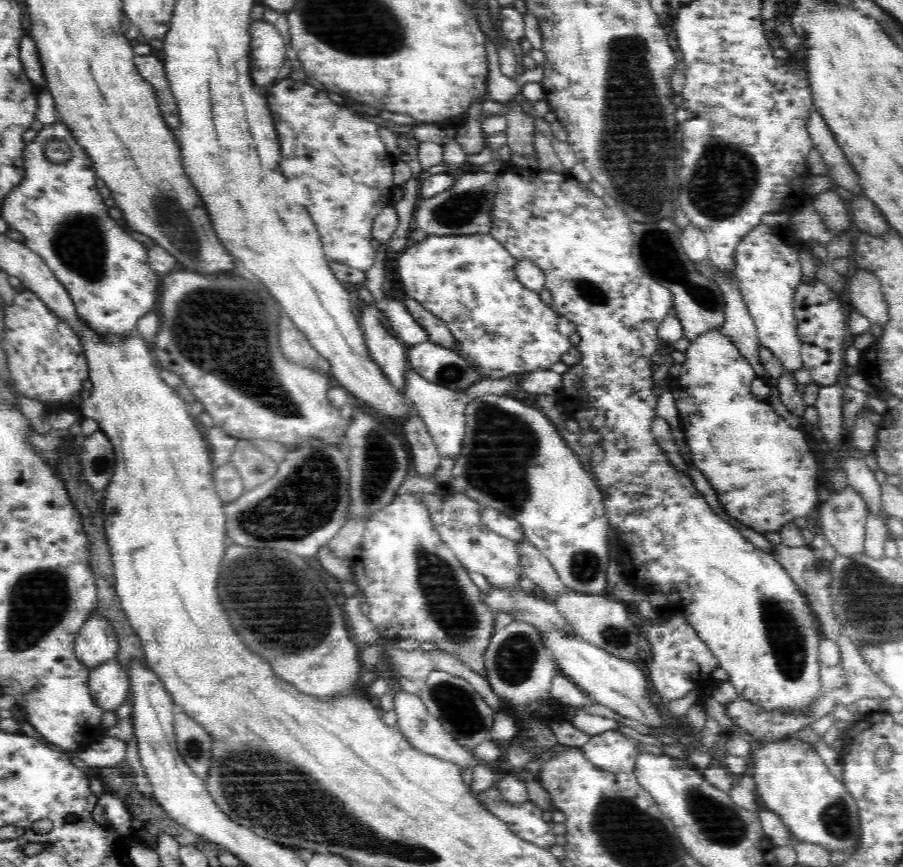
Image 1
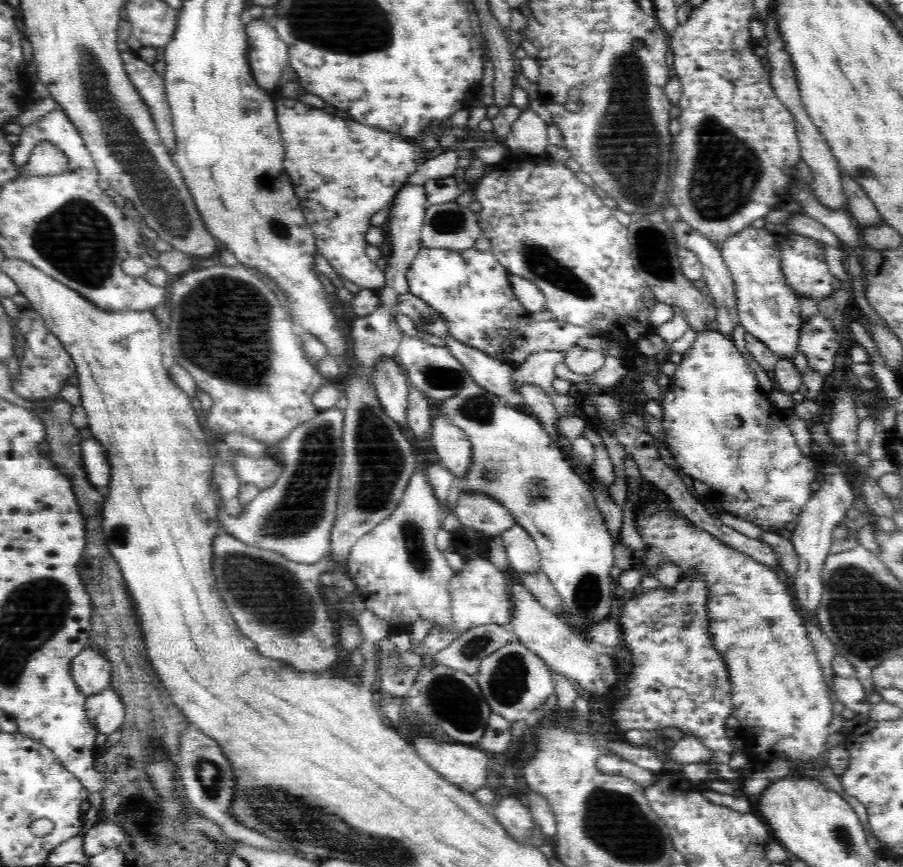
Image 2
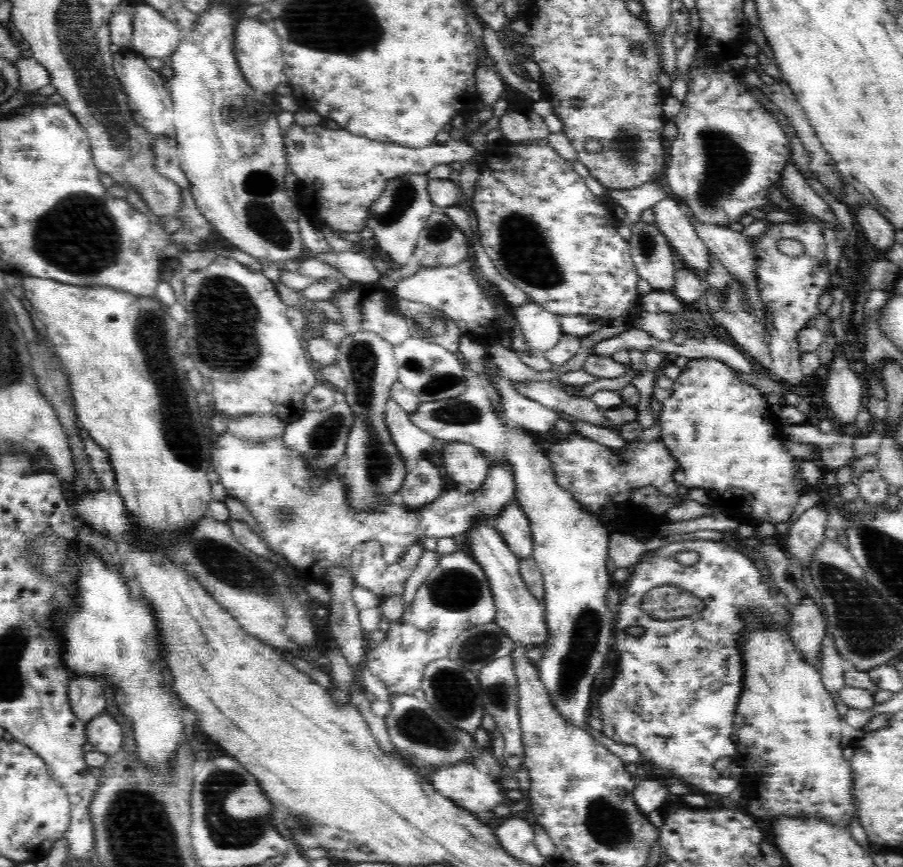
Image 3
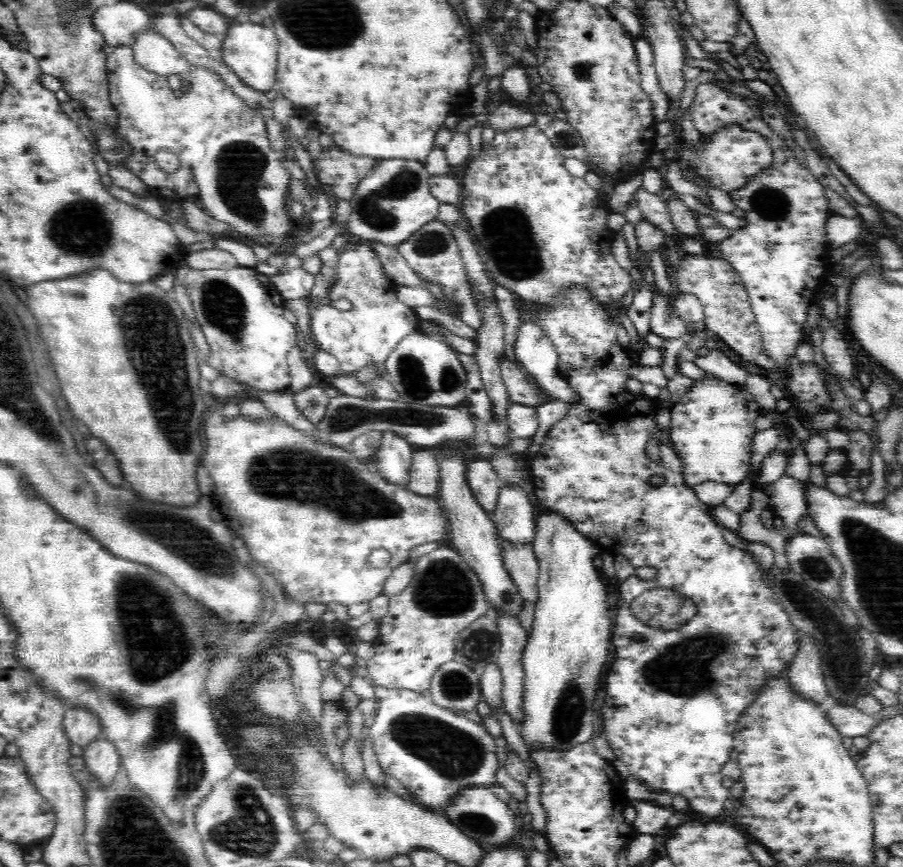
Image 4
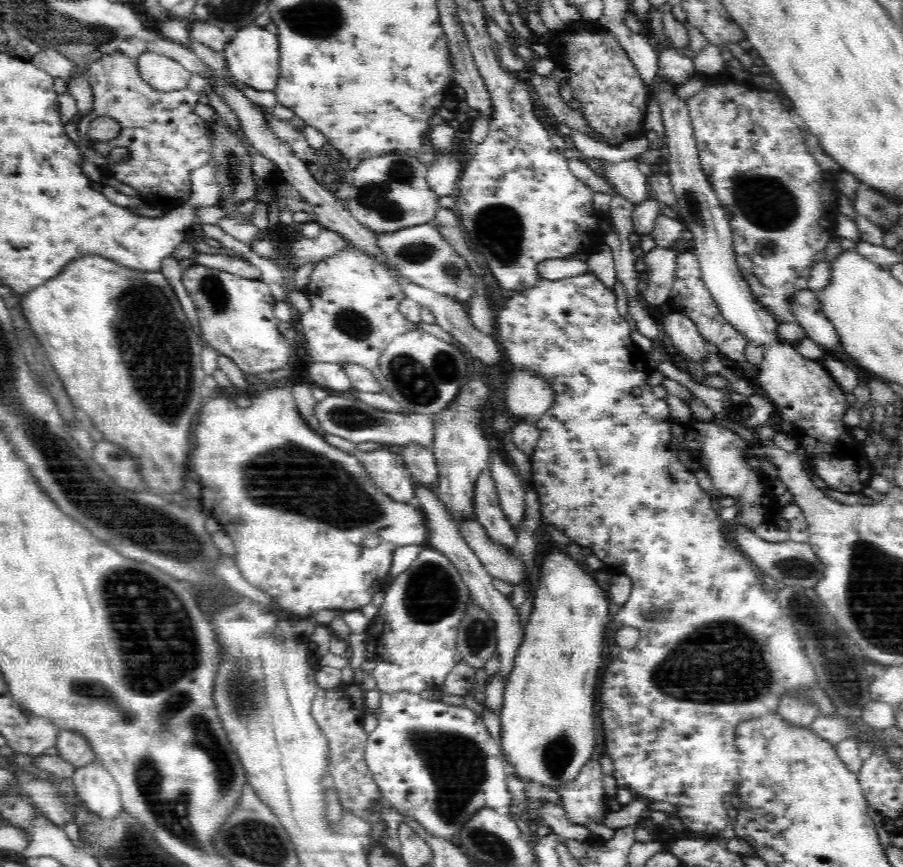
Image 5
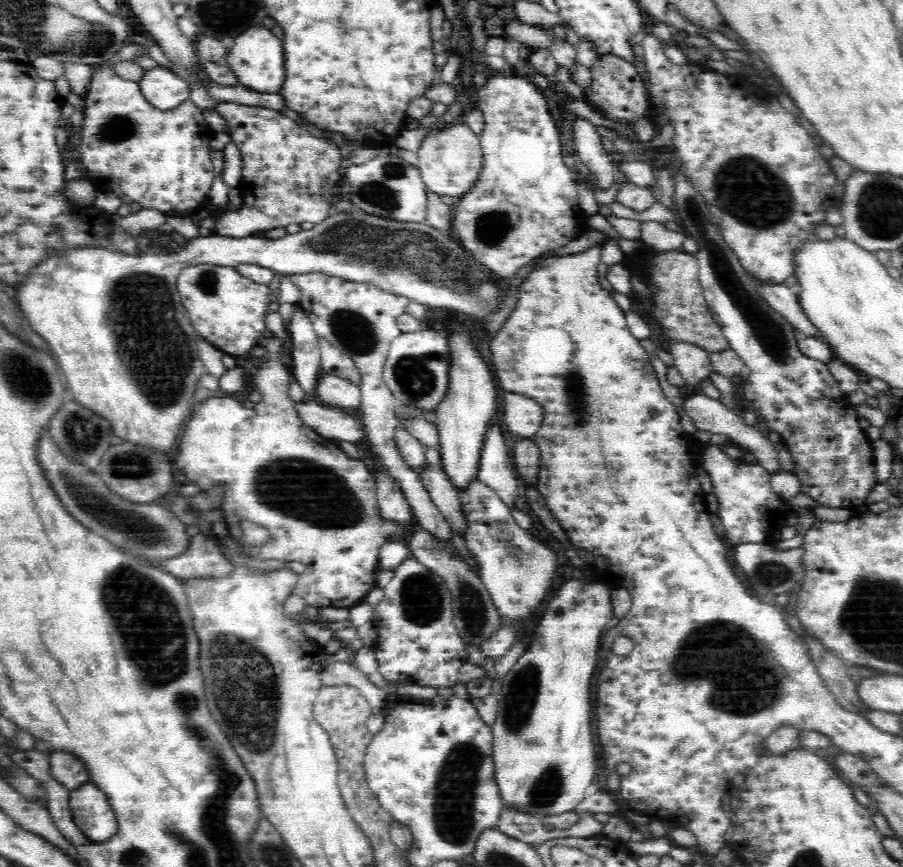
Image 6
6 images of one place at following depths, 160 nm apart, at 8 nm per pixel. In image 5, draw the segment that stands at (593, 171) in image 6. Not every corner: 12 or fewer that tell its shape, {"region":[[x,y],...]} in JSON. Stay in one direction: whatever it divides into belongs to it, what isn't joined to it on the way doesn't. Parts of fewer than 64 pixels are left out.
{"region":[[634,159],[603,162],[603,179],[632,204],[650,196]]}

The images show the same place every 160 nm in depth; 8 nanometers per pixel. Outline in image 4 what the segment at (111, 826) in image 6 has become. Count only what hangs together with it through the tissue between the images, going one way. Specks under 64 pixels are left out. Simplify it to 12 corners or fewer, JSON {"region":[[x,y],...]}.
{"region":[[96,738],[81,757],[97,784],[118,774],[113,742]]}

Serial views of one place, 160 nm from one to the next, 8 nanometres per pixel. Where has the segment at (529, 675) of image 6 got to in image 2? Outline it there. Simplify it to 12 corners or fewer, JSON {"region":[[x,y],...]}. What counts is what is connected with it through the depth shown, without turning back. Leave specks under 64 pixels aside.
{"region":[[476,382],[437,403],[465,491],[540,553],[582,639],[610,616],[614,542],[538,418]]}

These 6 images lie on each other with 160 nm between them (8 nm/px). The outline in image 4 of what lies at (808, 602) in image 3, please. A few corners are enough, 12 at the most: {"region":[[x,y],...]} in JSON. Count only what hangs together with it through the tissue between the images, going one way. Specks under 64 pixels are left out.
{"region":[[813,638],[800,646],[787,677],[801,696],[829,705],[821,656]]}

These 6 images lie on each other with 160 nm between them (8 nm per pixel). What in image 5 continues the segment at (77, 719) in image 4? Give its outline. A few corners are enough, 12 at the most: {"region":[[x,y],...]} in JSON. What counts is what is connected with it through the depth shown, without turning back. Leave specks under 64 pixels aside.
{"region":[[78,732],[58,733],[57,756],[82,768],[96,759]]}

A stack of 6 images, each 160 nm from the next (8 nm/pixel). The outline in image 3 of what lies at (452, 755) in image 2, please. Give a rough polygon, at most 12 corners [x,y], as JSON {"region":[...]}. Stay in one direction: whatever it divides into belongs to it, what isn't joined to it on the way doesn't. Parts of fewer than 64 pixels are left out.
{"region":[[471,762],[444,764],[430,779],[442,796],[495,825],[504,793]]}

